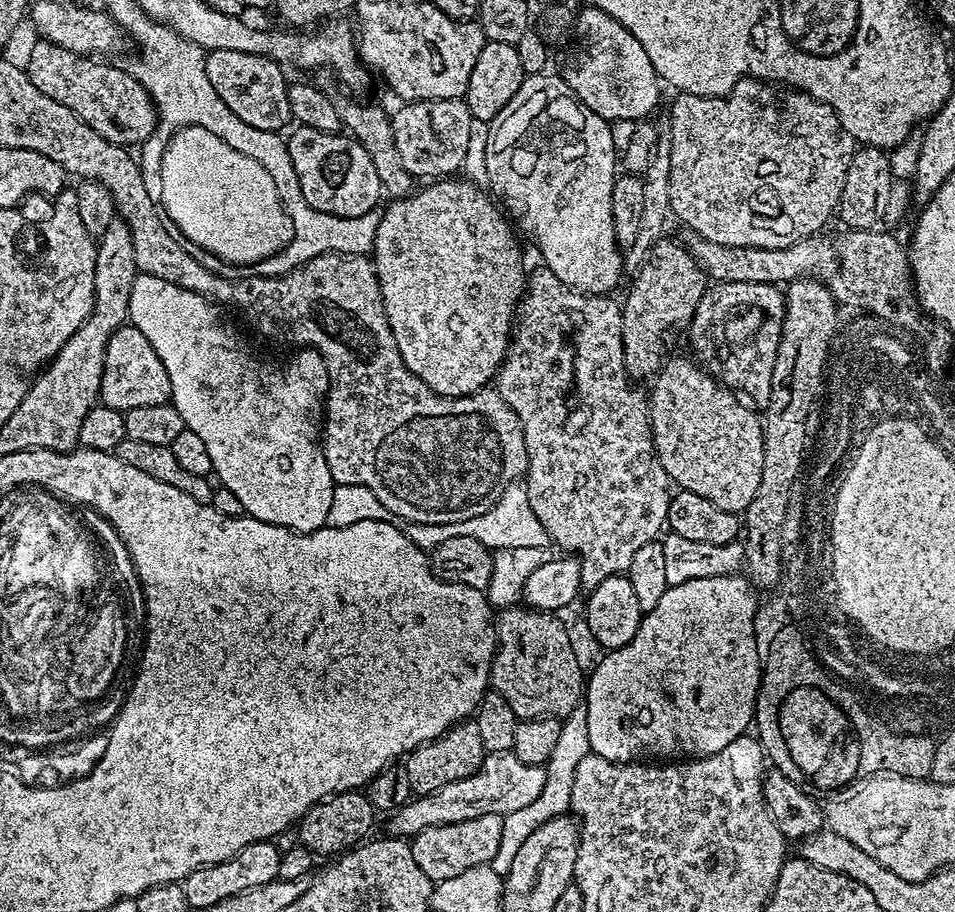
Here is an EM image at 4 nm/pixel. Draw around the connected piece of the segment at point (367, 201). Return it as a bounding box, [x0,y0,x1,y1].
[287,127,382,219]

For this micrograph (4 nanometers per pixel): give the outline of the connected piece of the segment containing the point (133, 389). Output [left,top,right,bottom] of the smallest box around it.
[99,322,169,414]

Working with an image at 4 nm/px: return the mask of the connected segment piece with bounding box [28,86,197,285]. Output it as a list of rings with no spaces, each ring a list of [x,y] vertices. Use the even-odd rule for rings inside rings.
[[[38,86],[28,88],[28,144],[32,144],[32,152],[40,148],[38,154],[53,160],[65,173],[72,175],[73,172],[80,176],[76,178],[101,184],[111,190],[119,218],[121,216],[128,223],[128,232],[132,235],[130,247],[134,254],[134,263],[143,275],[157,276],[179,285],[193,275],[192,268],[197,267],[196,260],[187,256],[182,250],[180,240],[172,240],[171,234],[164,229],[165,221],[158,211],[157,201],[154,196],[152,201],[148,184],[144,181],[139,166],[124,153],[127,151],[119,144],[106,142],[102,134],[95,132],[89,124],[82,123],[66,106],[42,94]]]

